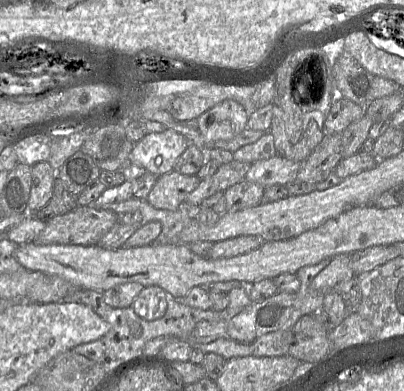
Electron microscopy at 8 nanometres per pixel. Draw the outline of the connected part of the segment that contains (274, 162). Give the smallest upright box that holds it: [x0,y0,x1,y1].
[245,154,301,187]

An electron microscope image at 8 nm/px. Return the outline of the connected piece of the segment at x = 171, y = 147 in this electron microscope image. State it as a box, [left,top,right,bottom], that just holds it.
[130,129,188,176]

